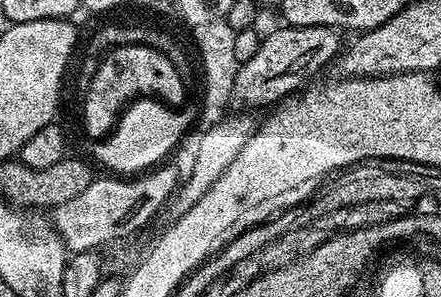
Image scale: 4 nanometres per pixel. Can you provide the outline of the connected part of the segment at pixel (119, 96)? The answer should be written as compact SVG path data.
M146 45L118 46L105 52L99 60L100 66L93 71L88 94L84 97L84 129L92 139L105 138L112 133L126 107L139 98L155 98L173 107L185 104L186 85L162 51Z

